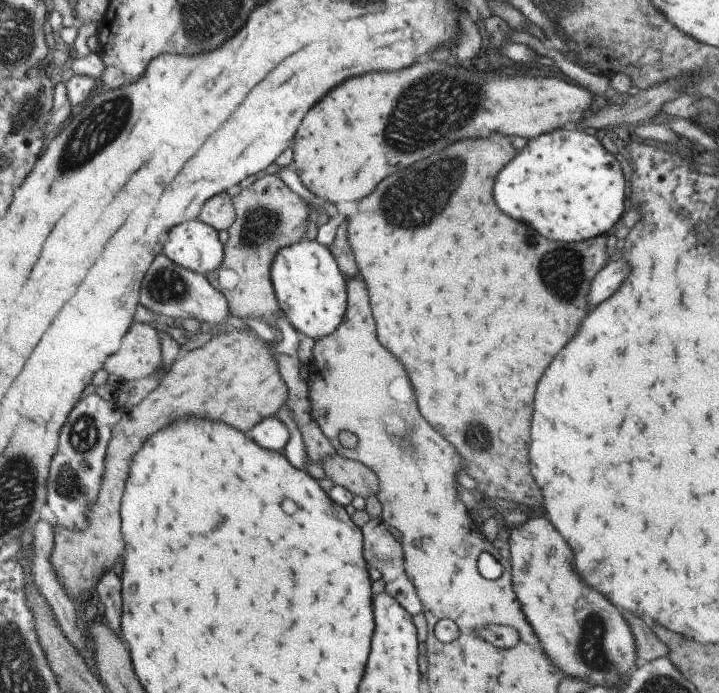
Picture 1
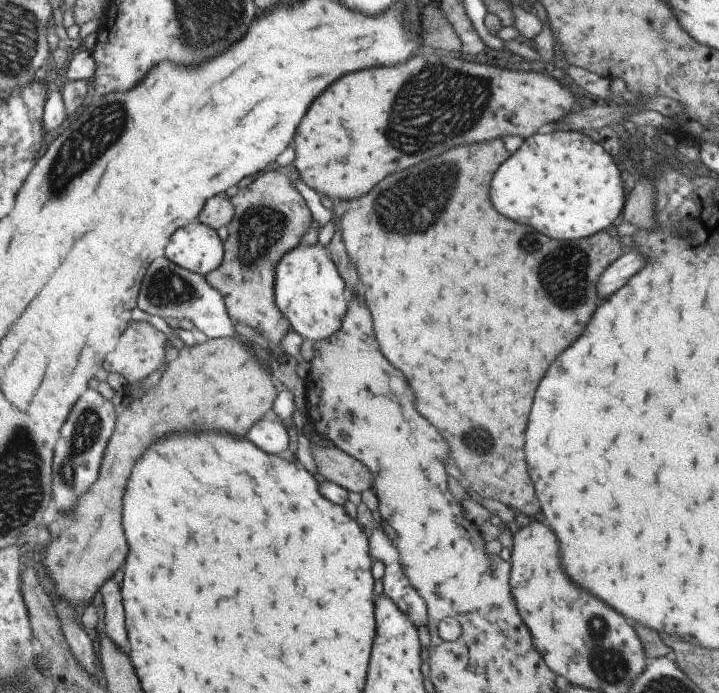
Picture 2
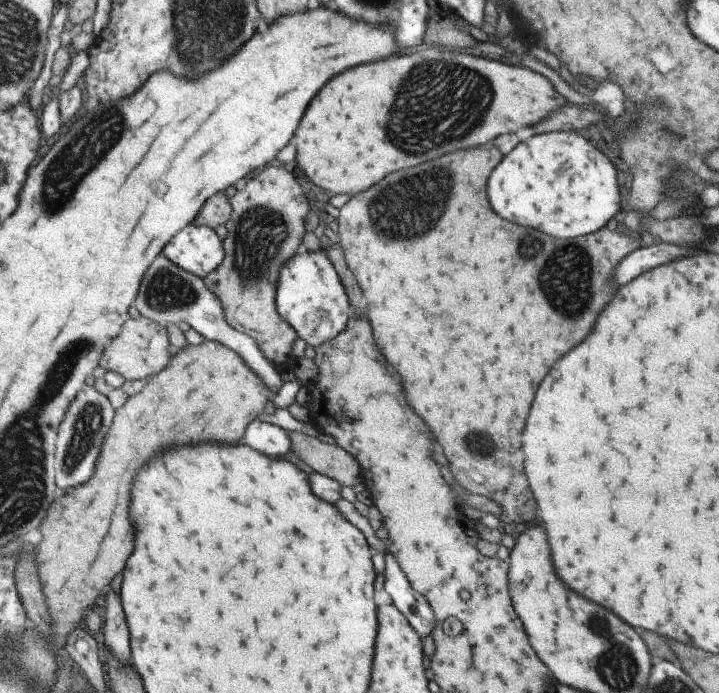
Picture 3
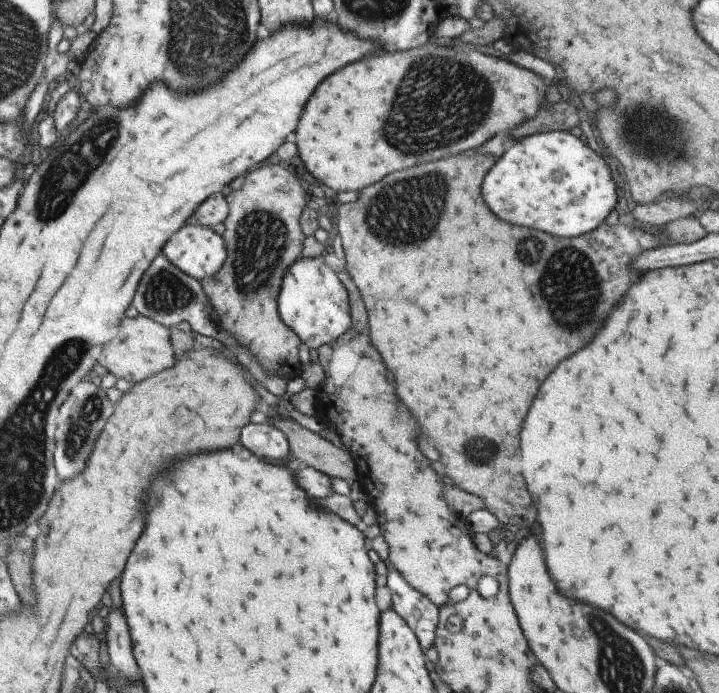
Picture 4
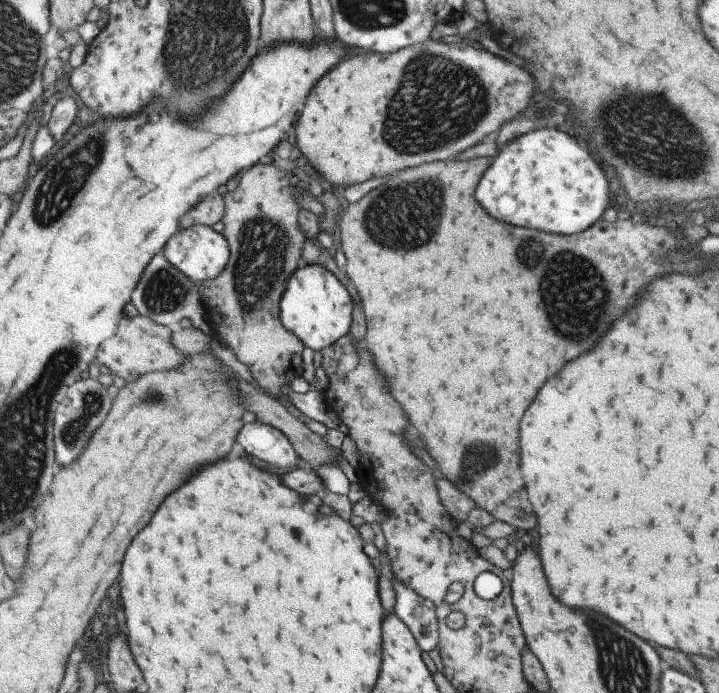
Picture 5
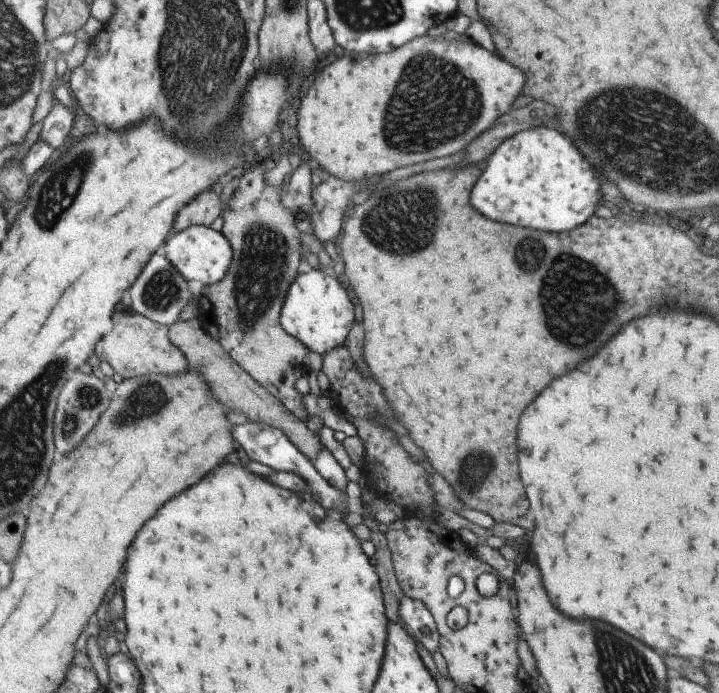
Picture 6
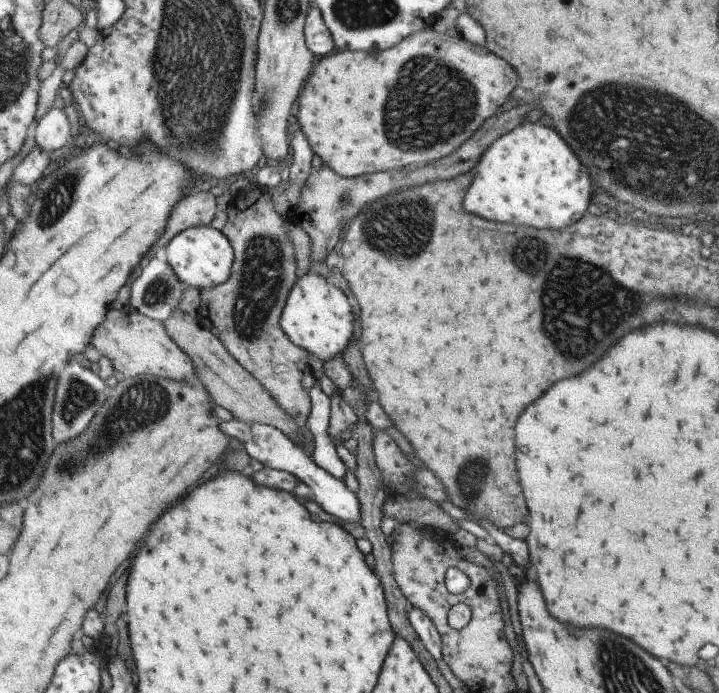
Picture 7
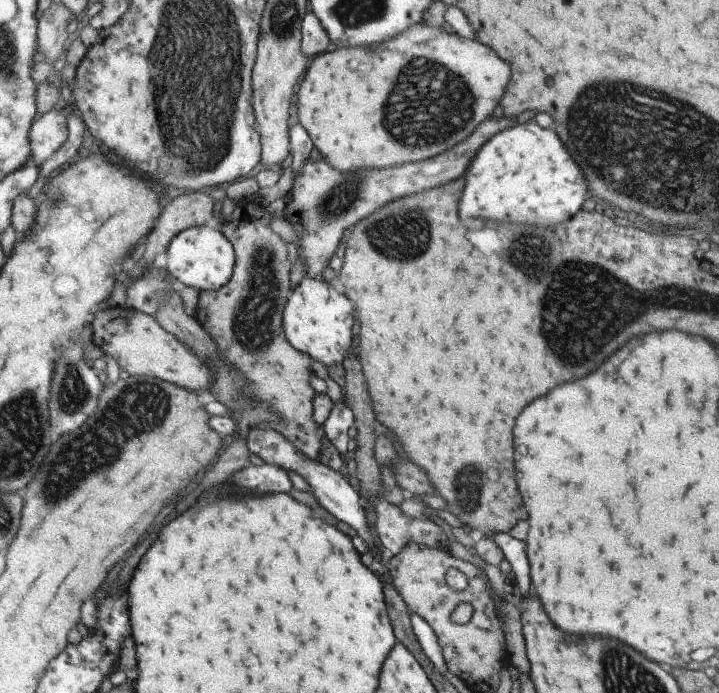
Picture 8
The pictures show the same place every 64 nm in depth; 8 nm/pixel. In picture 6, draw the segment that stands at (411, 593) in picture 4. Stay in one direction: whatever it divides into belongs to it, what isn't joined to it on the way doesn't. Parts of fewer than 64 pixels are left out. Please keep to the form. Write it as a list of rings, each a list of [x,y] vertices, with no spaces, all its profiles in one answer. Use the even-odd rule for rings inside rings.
[[[403,596],[399,614],[407,627],[410,627],[410,632],[422,648],[433,652],[433,654],[440,650],[441,635],[437,622],[425,602],[415,600],[411,596]]]

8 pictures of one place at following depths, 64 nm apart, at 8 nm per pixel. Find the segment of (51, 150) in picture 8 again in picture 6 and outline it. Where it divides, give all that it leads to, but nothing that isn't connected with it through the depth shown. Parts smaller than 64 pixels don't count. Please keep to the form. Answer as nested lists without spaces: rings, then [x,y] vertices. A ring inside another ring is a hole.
[[[55,102],[53,107],[48,112],[47,116],[43,119],[42,129],[39,137],[43,138],[47,144],[51,142],[53,148],[61,148],[71,130],[73,130],[73,118],[75,116],[75,105],[65,108],[61,103]]]

